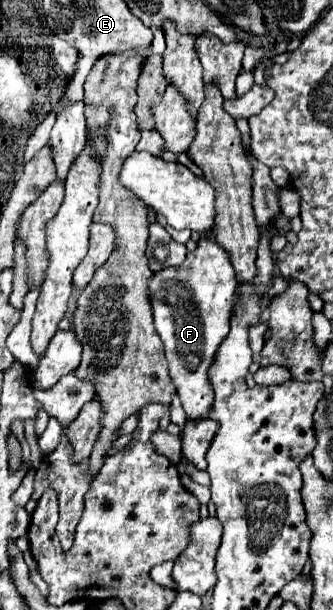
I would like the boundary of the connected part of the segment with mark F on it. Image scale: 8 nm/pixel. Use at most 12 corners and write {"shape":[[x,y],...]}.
{"shape":[[213,236],[149,278],[155,330],[187,418],[213,402],[209,362],[237,278]]}

